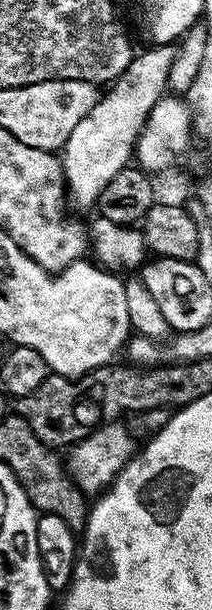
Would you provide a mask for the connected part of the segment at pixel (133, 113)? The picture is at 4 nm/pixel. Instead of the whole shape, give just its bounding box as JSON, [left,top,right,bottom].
[60,44,177,209]

